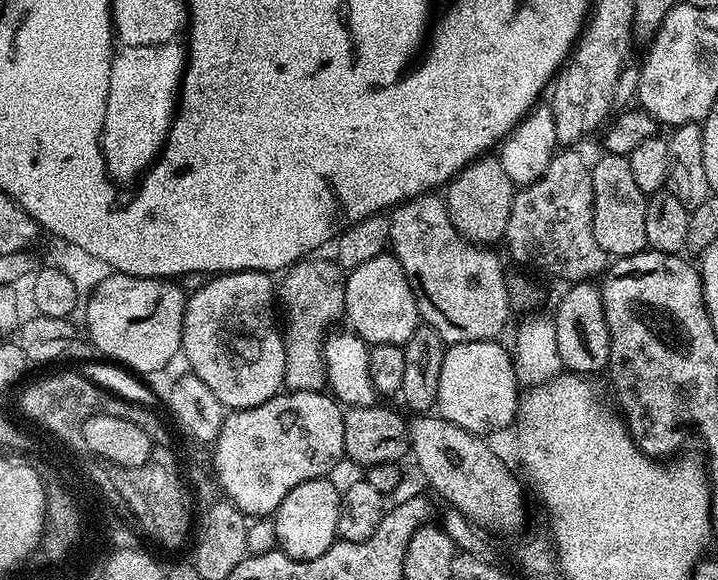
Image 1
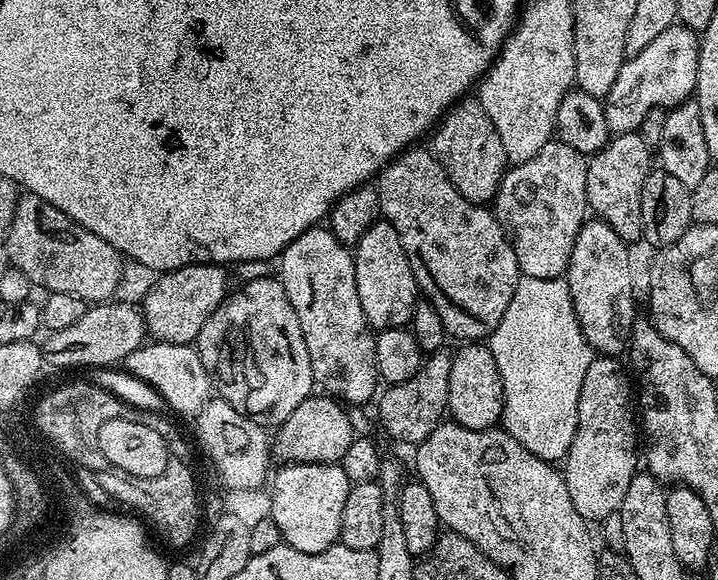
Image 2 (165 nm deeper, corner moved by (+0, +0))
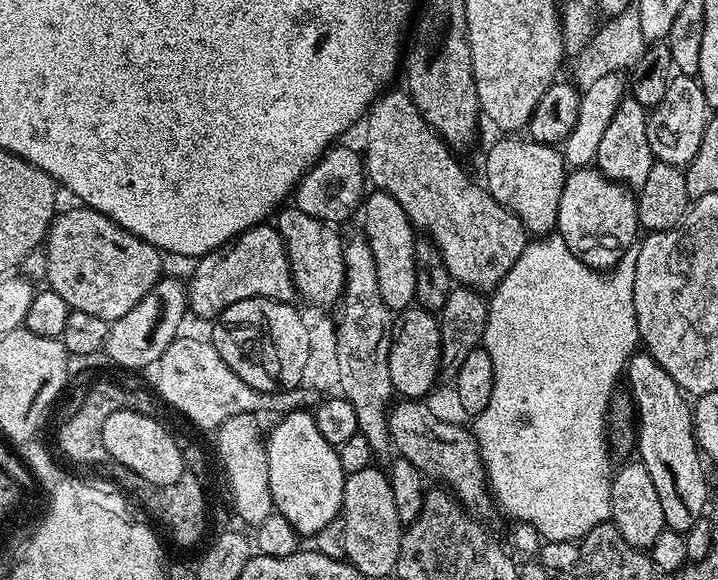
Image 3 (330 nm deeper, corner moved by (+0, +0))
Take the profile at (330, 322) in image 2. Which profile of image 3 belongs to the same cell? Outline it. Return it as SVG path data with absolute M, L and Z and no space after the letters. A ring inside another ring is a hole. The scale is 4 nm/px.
M294 206L283 207L275 217L274 226L279 230L287 248L291 264L292 281L297 295L309 305L333 307L344 290L345 264L343 239L325 221L299 211Z

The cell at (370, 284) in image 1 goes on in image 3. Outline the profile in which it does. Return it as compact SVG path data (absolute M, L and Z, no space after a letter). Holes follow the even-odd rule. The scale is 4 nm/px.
M379 190L369 191L362 200L363 212L364 229L362 229L362 235L368 241L370 254L374 256L378 294L382 296L382 302L386 302L388 308L393 310L407 308L416 299L416 291L414 290L414 282L416 281L414 246L418 239L417 233L414 231L411 222L406 218L406 210L402 210L402 206L398 206L398 202L394 202L394 198L390 198L390 194L385 192Z

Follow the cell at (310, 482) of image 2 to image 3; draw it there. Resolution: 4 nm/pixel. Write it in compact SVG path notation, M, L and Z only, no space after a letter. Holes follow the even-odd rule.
M301 410L296 412L291 412L288 415L281 415L277 419L276 425L272 428L272 433L267 433L266 443L264 445L264 453L268 459L268 469L270 470L270 494L272 495L272 507L275 511L282 514L282 518L286 518L286 522L290 522L290 526L294 526L294 530L304 538L307 536L312 536L315 532L320 532L323 528L328 528L337 523L338 517L340 515L340 507L342 506L342 498L344 497L344 478L345 472L342 470L342 462L338 462L338 454L336 453L336 448L330 442L326 442L326 438L322 438L322 434L318 430L316 425L316 417L311 411Z

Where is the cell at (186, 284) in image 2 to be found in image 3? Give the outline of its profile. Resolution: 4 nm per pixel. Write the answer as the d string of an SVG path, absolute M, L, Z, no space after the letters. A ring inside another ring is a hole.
M268 222L255 224L222 247L199 257L195 264L192 277L186 280L188 310L193 317L202 320L215 321L227 308L234 306L234 302L242 302L246 298L257 296L292 304L298 296L284 240L279 230Z

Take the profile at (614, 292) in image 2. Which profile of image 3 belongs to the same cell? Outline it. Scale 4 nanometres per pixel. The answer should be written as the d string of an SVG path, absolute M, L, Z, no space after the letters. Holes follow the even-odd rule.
M595 166L569 171L558 201L555 231L566 242L570 254L574 254L586 266L601 270L614 268L626 254L626 250L633 247L638 240L637 197L625 185L606 178Z

